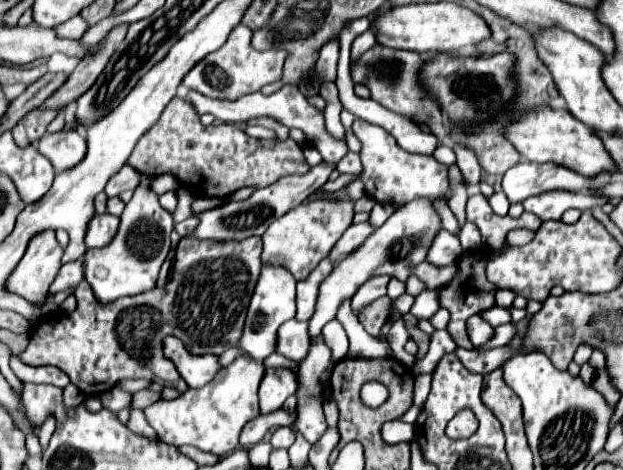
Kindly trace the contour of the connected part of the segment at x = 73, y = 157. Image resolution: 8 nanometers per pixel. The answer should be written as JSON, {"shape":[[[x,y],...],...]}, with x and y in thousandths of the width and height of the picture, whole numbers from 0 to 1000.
{"shape":[[[103,274],[87,287],[71,287],[58,313],[96,368],[116,360],[119,351],[125,351],[125,343],[132,343],[132,334],[138,330],[138,291],[119,274]]]}

